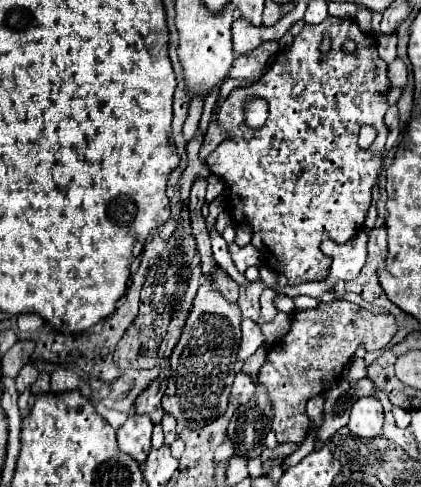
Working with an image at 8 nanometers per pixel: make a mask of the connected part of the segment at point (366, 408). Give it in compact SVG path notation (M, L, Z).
M375 395L357 399L351 407L351 419L347 427L351 429L351 433L367 439L381 435L381 427L383 427L381 401Z

